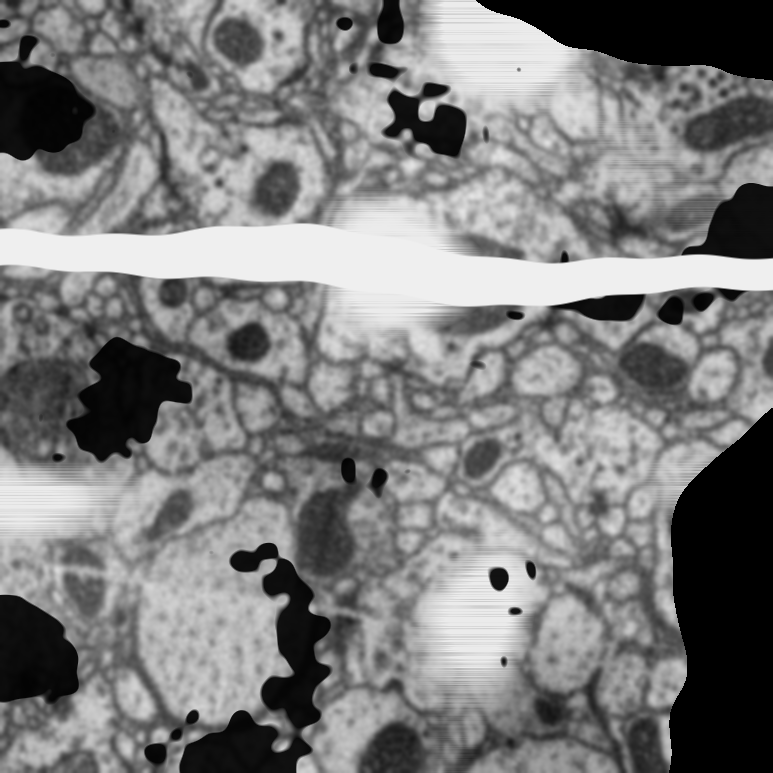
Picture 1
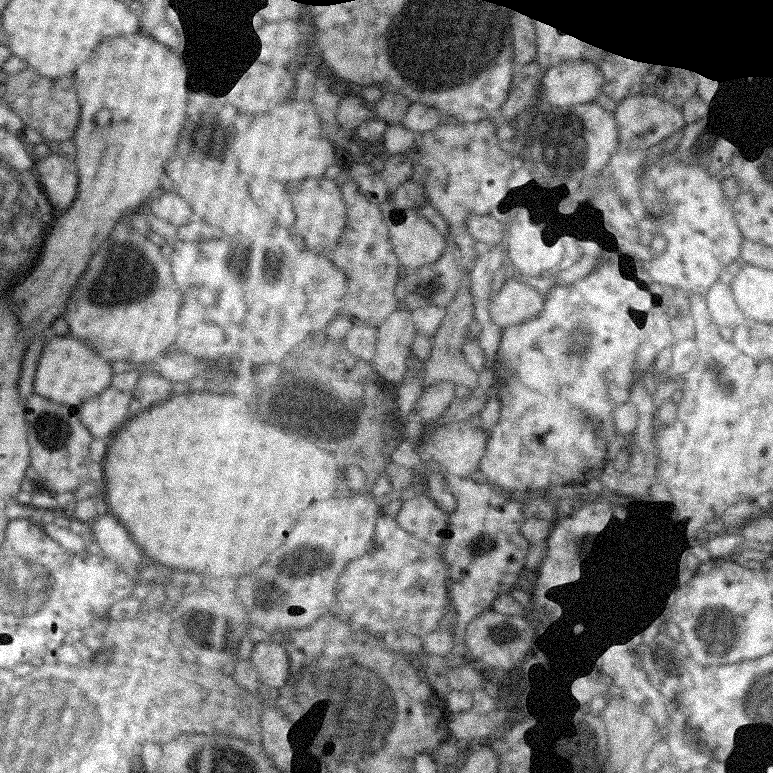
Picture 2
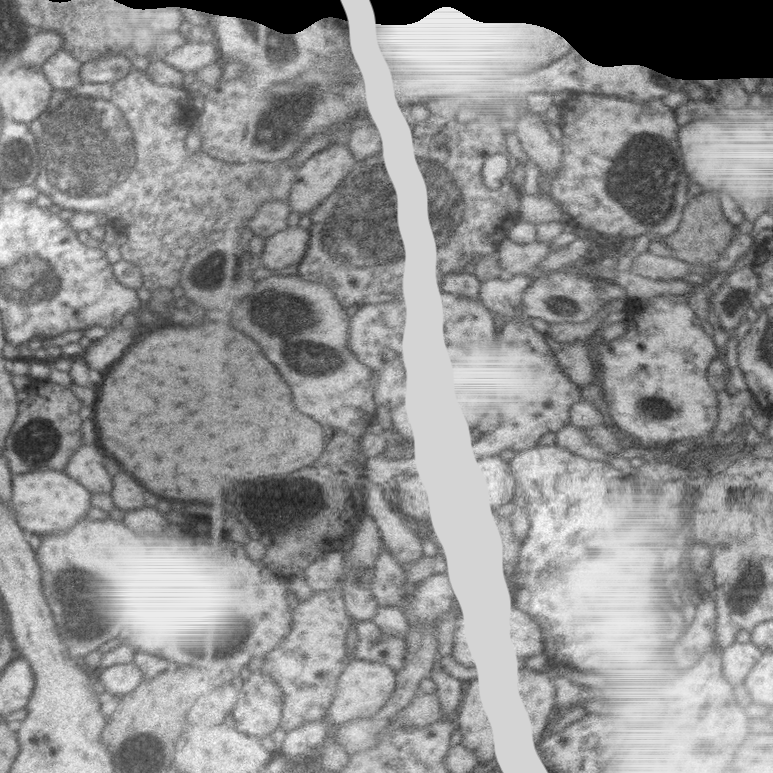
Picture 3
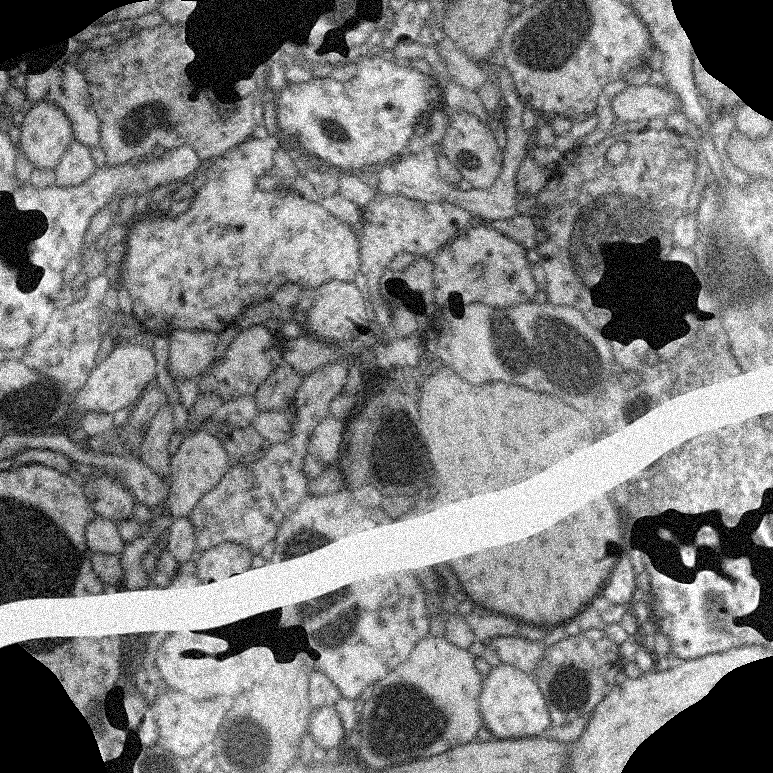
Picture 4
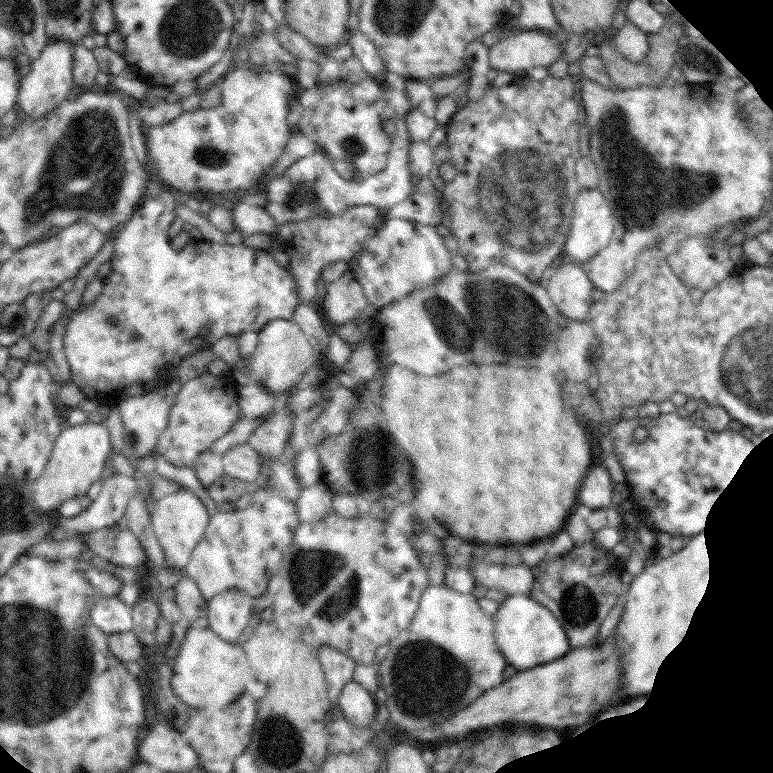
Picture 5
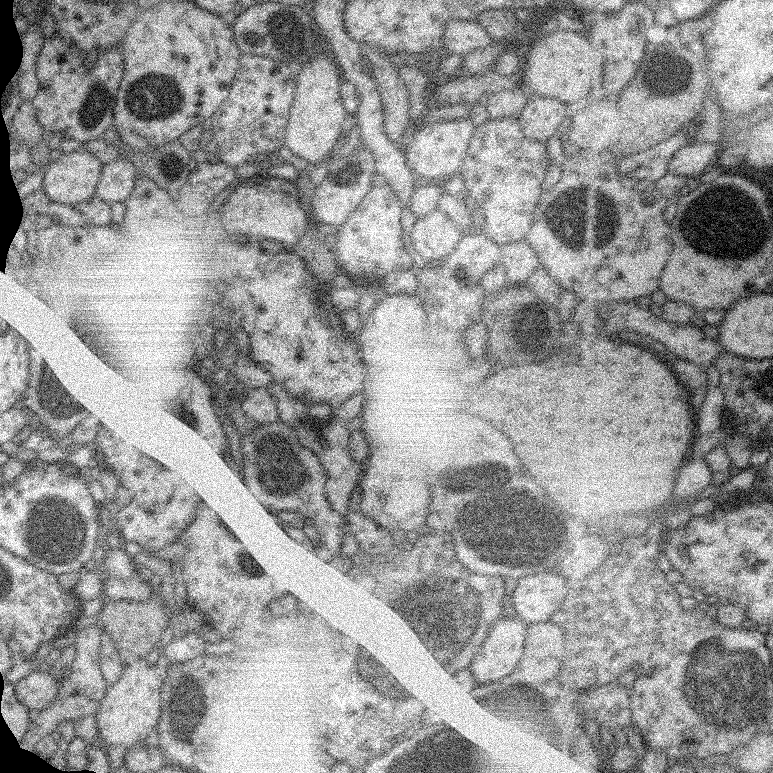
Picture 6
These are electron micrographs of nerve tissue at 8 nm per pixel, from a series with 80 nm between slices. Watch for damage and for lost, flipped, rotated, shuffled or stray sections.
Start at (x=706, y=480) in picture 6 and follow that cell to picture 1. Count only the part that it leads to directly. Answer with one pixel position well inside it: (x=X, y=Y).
(x=132, y=697)

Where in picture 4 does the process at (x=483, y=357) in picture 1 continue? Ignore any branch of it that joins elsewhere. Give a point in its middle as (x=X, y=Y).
(x=190, y=352)

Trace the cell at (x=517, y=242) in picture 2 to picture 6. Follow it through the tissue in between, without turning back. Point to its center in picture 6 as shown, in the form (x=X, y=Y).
(x=311, y=128)

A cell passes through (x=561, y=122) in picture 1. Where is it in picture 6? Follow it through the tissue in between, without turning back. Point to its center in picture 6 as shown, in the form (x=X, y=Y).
(x=72, y=178)

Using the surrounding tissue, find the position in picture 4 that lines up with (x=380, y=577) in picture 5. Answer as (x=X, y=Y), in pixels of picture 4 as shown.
(x=385, y=614)

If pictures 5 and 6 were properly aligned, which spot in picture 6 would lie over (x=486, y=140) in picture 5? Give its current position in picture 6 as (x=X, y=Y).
(x=339, y=671)

